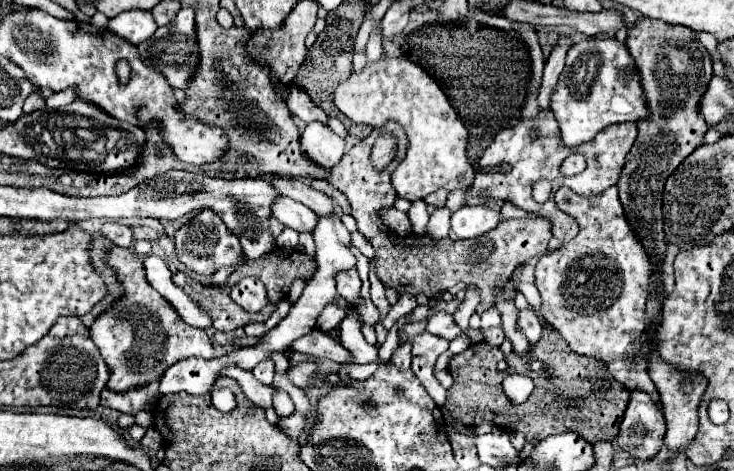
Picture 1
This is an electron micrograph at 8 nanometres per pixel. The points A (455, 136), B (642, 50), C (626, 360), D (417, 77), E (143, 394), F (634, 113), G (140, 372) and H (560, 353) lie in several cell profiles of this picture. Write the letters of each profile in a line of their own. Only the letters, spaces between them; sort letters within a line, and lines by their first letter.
A D
B
C
E
F
G
H

